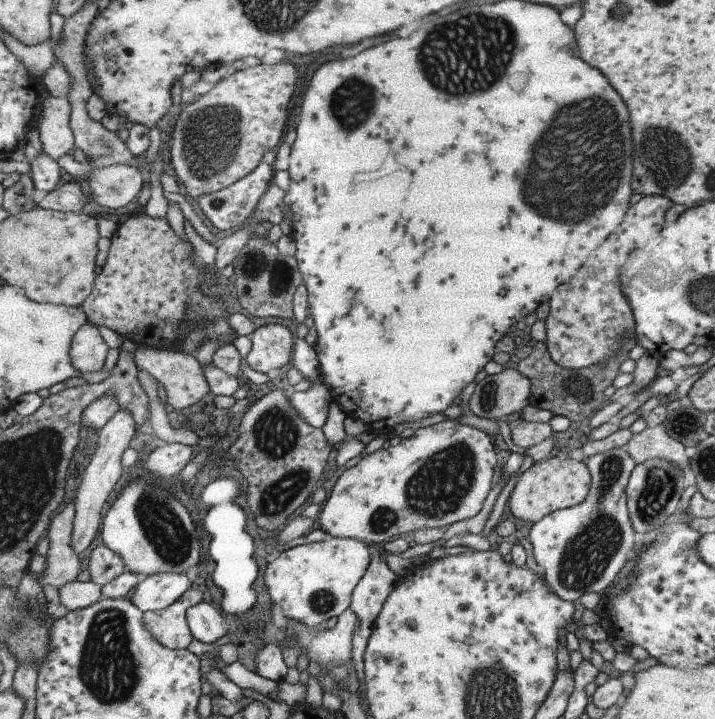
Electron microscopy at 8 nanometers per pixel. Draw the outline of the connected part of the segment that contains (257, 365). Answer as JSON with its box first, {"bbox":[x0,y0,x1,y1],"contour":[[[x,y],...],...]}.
{"bbox":[245,324,295,375],"contour":[[[267,324],[259,327],[251,337],[252,349],[245,359],[251,369],[273,375],[274,370],[289,364],[295,340],[287,326]]]}

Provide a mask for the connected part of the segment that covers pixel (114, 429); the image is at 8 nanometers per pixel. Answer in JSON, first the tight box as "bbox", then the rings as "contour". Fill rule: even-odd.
{"bbox":[71,408,138,553],"contour":[[[120,408],[118,413],[99,431],[98,447],[85,470],[81,490],[76,498],[76,515],[71,537],[71,546],[76,553],[85,552],[101,530],[101,512],[103,512],[103,508],[108,508],[105,504],[108,504],[114,497],[113,490],[115,490],[117,482],[125,477],[121,456],[129,448],[131,440],[135,438],[138,426],[134,416],[129,411]]]}

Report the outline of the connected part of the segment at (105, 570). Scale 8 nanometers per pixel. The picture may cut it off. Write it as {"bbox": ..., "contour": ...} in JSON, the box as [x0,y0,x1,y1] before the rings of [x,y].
{"bbox":[89,543,127,587],"contour":[[[105,543],[97,545],[90,554],[89,570],[92,581],[104,587],[127,570],[125,559]]]}

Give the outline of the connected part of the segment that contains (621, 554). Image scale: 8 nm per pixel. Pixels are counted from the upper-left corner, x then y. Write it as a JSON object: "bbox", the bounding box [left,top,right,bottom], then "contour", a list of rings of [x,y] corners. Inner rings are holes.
{"bbox":[528,447,637,602],"contour":[[[624,447],[597,453],[584,461],[592,477],[587,498],[580,505],[559,509],[533,524],[528,539],[533,543],[537,562],[554,591],[566,601],[574,602],[585,592],[599,594],[611,584],[615,574],[631,556],[637,533],[632,529],[626,505],[625,487],[635,462]]]}

